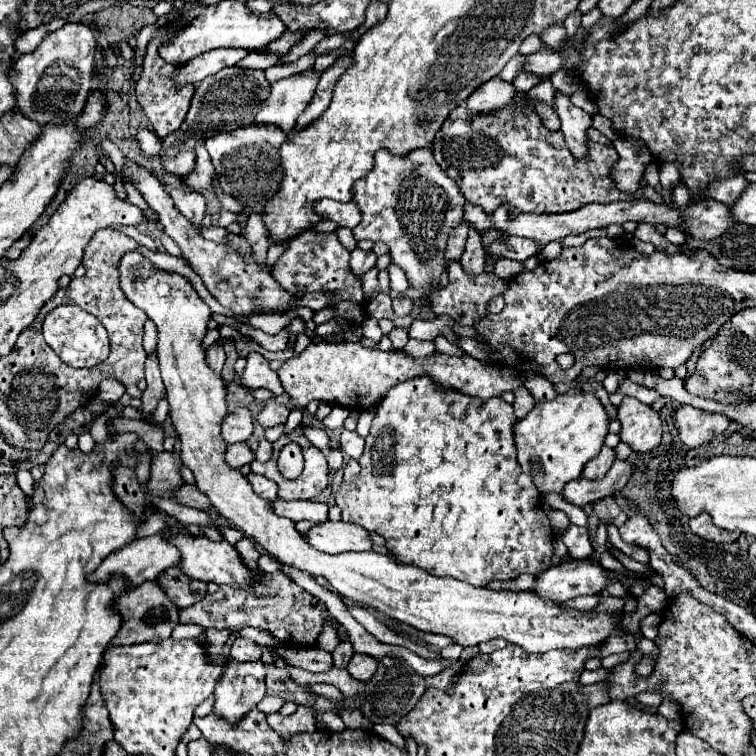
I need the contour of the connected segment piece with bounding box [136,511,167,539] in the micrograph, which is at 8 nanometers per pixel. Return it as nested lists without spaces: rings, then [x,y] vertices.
[[[158,511],[148,517],[145,523],[141,523],[136,532],[138,539],[159,533],[167,525],[164,521],[167,514],[163,511]]]

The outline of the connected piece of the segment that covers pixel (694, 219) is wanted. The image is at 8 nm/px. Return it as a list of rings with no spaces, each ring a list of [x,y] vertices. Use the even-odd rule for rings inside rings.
[[[714,199],[696,201],[694,205],[690,203],[682,213],[690,235],[694,239],[704,239],[704,241],[722,235],[728,227],[738,223],[730,217],[730,207]]]

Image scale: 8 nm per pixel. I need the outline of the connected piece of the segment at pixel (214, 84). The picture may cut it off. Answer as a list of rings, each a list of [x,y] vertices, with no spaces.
[[[226,67],[212,77],[206,77],[192,97],[190,111],[182,125],[196,125],[196,145],[224,131],[226,127],[246,127],[254,123],[254,113],[262,107],[262,101],[270,95],[270,81],[264,75],[264,69],[242,69]]]

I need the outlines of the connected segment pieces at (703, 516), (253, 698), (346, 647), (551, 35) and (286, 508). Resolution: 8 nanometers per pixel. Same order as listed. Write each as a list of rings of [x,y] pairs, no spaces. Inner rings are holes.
[[[700,513],[698,517],[690,519],[690,529],[694,535],[706,539],[706,541],[714,541],[714,543],[732,543],[738,539],[740,533],[730,533],[726,529],[718,529],[712,521],[708,513]]]
[[[262,661],[226,665],[214,691],[214,715],[236,725],[266,695],[266,665]]]
[[[340,637],[340,645],[332,651],[332,657],[334,657],[336,667],[346,667],[352,655],[354,655],[354,651],[352,651],[352,643],[350,643],[348,639],[342,639],[342,637]]]
[[[554,25],[550,27],[548,31],[544,31],[542,35],[542,41],[548,45],[548,47],[562,47],[562,43],[568,39],[566,35],[566,29],[562,25]]]
[[[276,499],[272,507],[278,511],[278,515],[284,515],[292,521],[312,521],[312,523],[328,520],[328,505],[318,501],[282,501]]]

